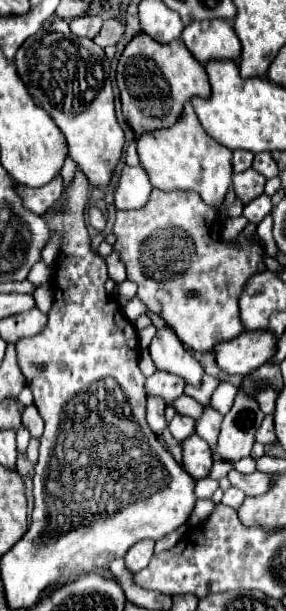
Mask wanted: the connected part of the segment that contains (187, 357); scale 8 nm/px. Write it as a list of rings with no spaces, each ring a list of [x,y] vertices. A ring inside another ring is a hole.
[[[169,327],[157,329],[157,335],[149,345],[149,353],[159,371],[173,373],[181,377],[187,385],[193,387],[201,385],[201,379],[205,375],[203,367]]]

